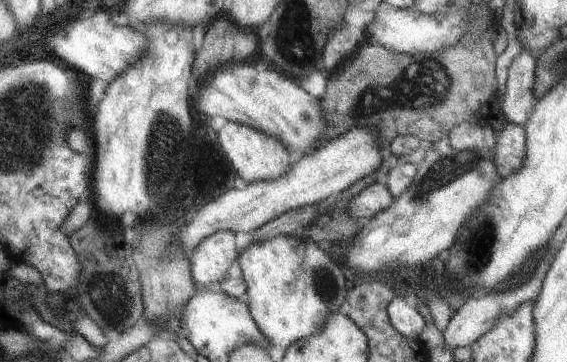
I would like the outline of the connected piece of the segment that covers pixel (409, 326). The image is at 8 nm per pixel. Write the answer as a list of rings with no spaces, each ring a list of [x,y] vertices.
[[[400,294],[385,305],[385,311],[396,333],[408,340],[418,340],[425,323],[410,299]]]

